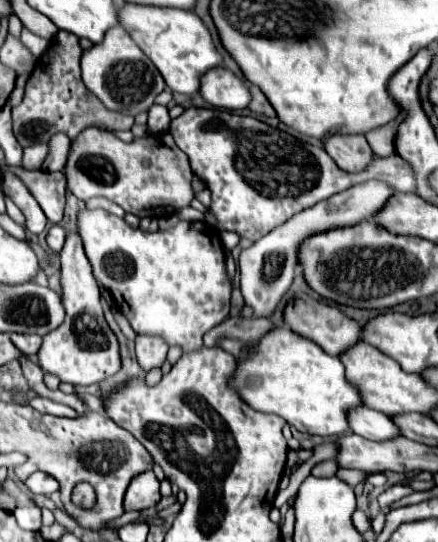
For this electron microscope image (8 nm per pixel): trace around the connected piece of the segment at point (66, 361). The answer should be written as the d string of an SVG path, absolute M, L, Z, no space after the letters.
M67 234L65 246L61 250L61 302L65 308L65 320L51 334L43 336L43 346L39 350L39 366L69 382L73 386L97 384L121 370L119 342L109 324L103 318L99 286L93 278L91 264L83 252L79 234Z

